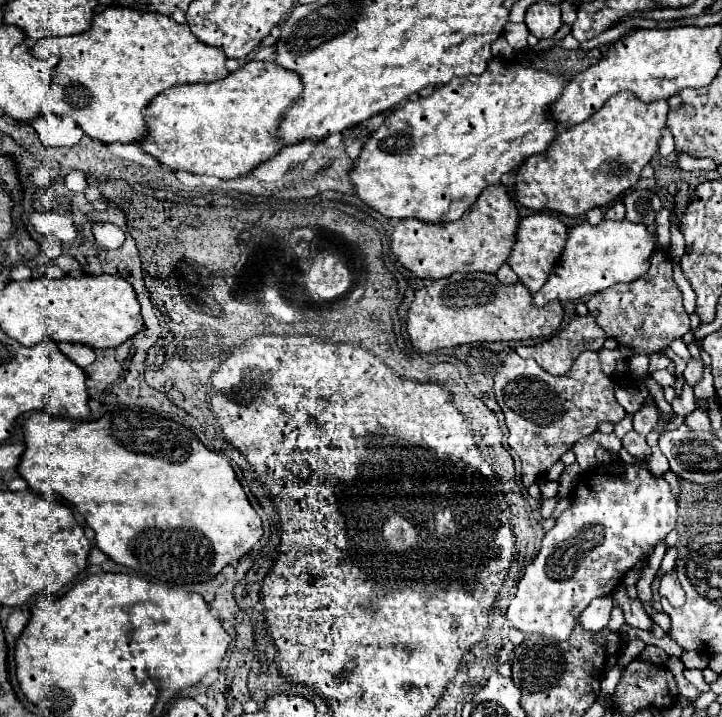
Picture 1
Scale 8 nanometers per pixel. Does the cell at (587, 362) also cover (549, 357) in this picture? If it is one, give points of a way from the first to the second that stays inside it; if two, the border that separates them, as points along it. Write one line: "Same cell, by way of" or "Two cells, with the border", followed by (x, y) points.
Two cells, with the border (514, 348), (521, 357), (533, 358), (547, 373), (556, 376), (567, 373), (573, 366), (575, 359), (582, 352), (588, 350), (598, 352)

